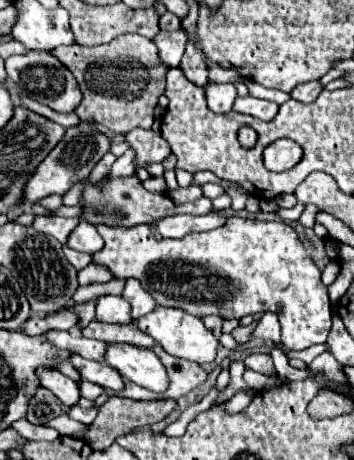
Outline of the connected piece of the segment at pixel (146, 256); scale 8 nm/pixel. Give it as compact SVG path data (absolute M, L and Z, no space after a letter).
M231 216L221 228L189 234L181 240L157 240L149 226L135 226L131 230L97 226L97 230L105 240L105 248L93 256L93 262L107 266L115 278L137 278L159 306L181 308L197 318L215 314L225 320L241 320L243 316L261 316L265 312L273 312L281 322L283 344L289 350L305 350L313 344L327 342L327 334L331 330L331 302L327 286L321 282L321 272L305 252L299 234L285 222L245 220Z

